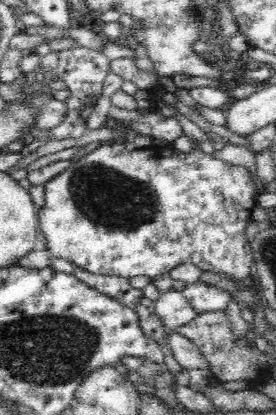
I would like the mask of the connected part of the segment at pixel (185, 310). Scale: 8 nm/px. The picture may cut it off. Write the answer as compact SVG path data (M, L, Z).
M173 288L160 294L154 303L154 310L156 310L156 315L162 320L166 329L169 330L174 330L180 325L186 325L198 314L188 303L185 295Z

